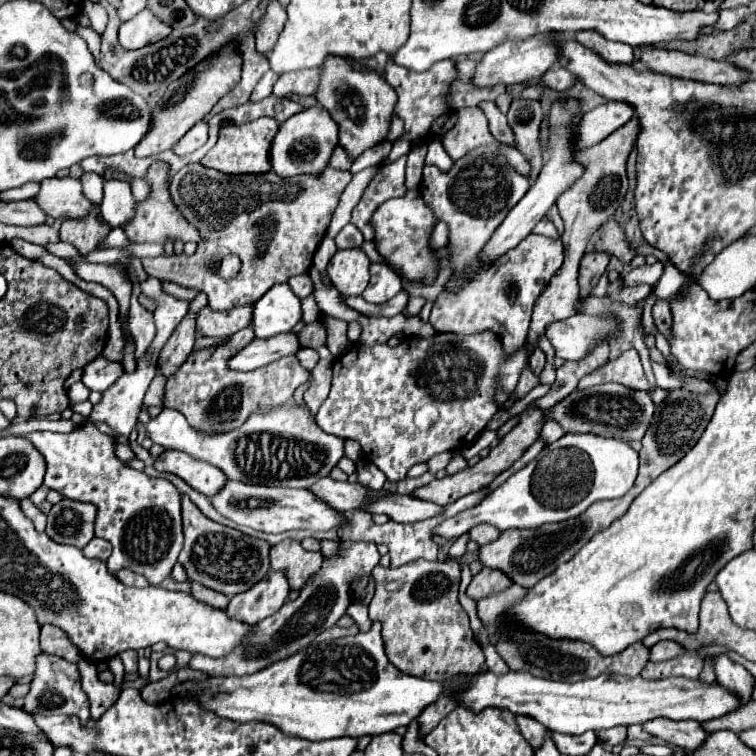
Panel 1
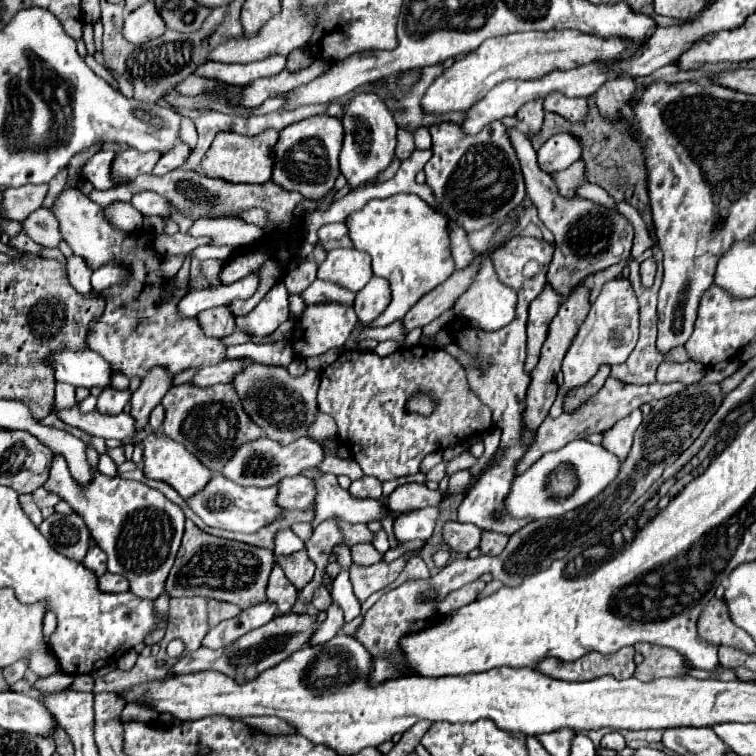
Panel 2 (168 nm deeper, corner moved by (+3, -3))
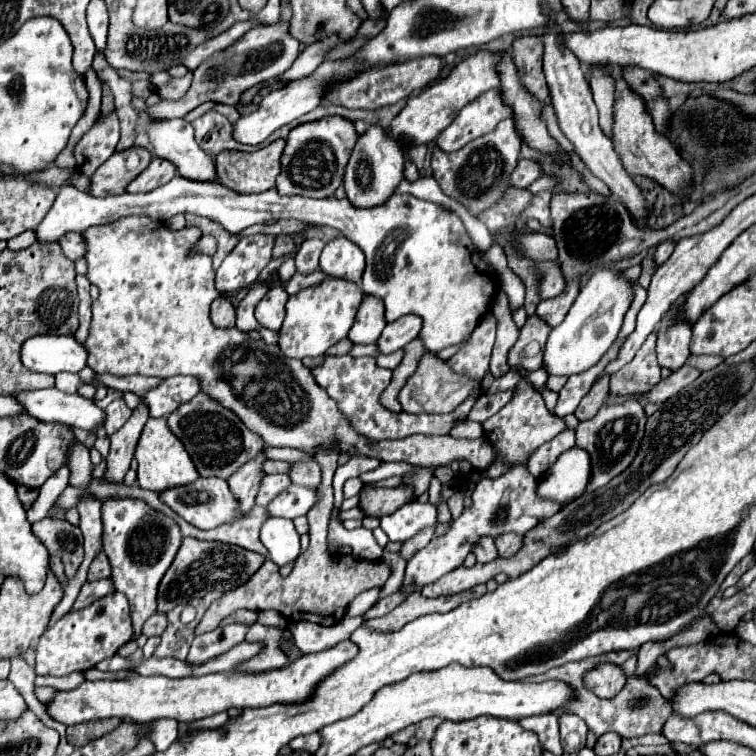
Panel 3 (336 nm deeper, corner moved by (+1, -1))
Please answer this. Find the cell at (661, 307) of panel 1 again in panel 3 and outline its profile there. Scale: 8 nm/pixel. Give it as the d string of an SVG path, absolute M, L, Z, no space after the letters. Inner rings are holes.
M690 356L688 358L688 364L690 366L694 366L694 368L698 368L700 372L704 372L704 370L710 370L710 368L716 368L718 364L722 364L724 360L720 358L720 356Z

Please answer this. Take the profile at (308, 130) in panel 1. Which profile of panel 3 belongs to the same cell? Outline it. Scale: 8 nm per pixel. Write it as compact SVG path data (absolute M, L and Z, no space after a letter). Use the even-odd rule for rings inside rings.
M328 116L322 120L298 124L290 130L286 138L286 148L282 152L280 164L282 172L276 178L276 188L280 194L298 194L306 198L330 198L342 184L344 168L350 158L350 150L356 144L354 124L342 116Z

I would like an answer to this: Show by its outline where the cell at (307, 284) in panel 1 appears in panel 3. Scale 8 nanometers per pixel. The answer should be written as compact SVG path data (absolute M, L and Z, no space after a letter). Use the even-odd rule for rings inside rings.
M308 238L302 248L298 250L298 254L294 256L296 260L296 270L300 274L312 274L314 270L318 270L318 262L320 262L320 252L324 248L324 242L318 238Z

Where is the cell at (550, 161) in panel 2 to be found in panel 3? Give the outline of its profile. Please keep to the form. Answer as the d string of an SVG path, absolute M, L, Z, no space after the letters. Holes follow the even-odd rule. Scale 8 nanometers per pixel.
M520 160L516 170L512 172L512 178L510 178L510 184L512 186L520 186L520 188L528 188L534 180L538 180L542 176L542 166L536 162L536 160Z

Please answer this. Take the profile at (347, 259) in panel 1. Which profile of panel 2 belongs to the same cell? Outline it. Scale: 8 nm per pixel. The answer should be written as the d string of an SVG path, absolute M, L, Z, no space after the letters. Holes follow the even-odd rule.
M334 248L318 266L318 278L334 280L352 292L360 292L372 278L368 254L354 248Z

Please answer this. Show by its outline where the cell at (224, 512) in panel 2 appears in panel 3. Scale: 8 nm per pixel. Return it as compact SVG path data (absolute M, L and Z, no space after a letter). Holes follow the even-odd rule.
M210 476L210 478L198 478L194 484L188 486L178 486L178 488L170 488L164 490L160 494L160 498L174 510L178 512L186 522L202 528L202 530L210 530L210 528L218 528L222 524L230 524L236 522L238 518L244 518L242 510L238 510L238 498L234 498L230 486L226 480Z

